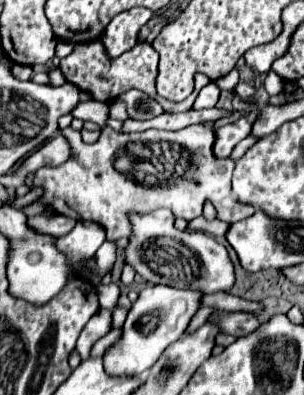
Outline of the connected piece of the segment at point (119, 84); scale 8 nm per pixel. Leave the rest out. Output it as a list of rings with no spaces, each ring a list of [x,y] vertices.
[[[81,43],[81,45],[75,45],[73,53],[69,57],[63,57],[61,63],[59,63],[59,69],[63,71],[65,79],[73,85],[77,85],[81,91],[89,91],[93,95],[93,99],[97,101],[113,101],[119,93],[123,91],[129,91],[129,89],[141,89],[145,91],[149,97],[153,97],[155,101],[159,101],[167,113],[179,113],[179,111],[187,111],[191,109],[193,101],[197,97],[197,93],[201,91],[210,81],[210,79],[202,73],[195,75],[195,84],[192,94],[181,101],[181,103],[171,103],[163,97],[157,95],[155,91],[155,79],[157,79],[157,65],[159,65],[159,55],[157,51],[149,45],[149,43],[137,43],[131,51],[111,59],[103,53],[103,49],[87,49],[87,43]]]

